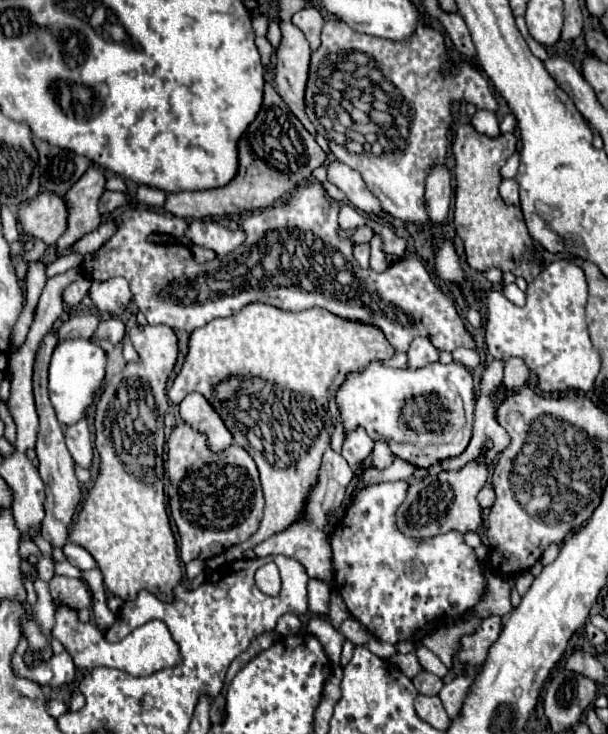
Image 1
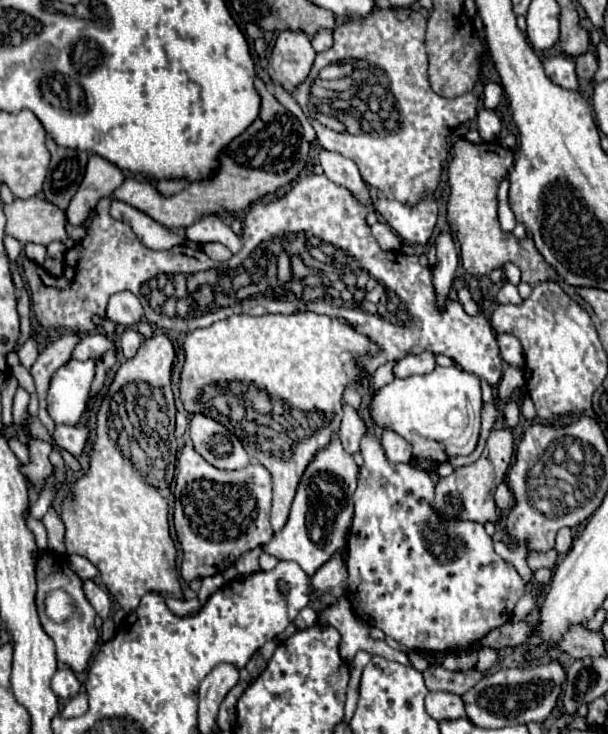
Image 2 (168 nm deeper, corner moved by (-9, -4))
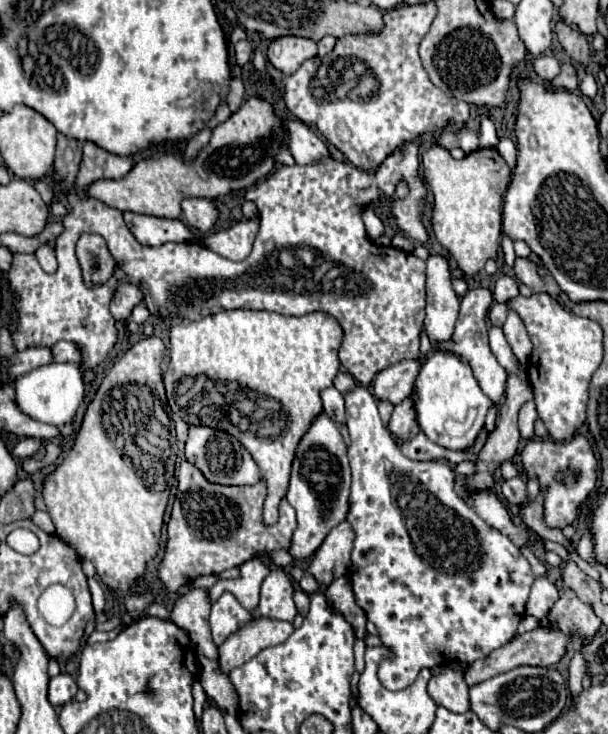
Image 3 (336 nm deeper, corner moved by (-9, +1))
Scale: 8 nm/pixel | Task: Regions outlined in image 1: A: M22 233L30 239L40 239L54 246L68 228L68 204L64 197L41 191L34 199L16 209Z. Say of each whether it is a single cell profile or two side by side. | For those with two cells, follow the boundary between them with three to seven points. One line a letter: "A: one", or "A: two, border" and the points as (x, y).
A: one

